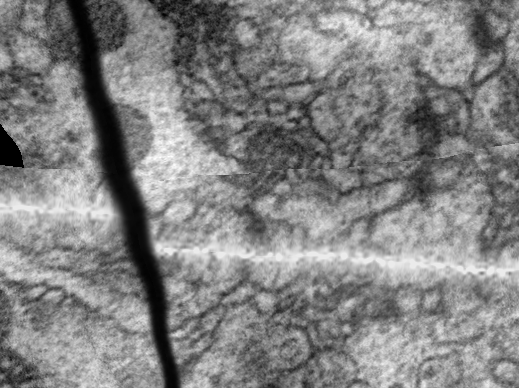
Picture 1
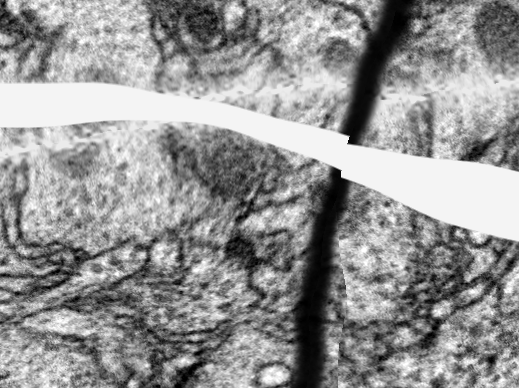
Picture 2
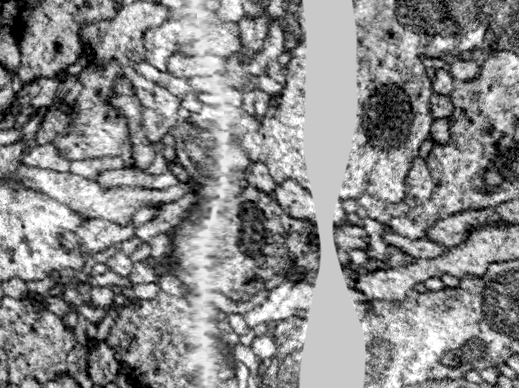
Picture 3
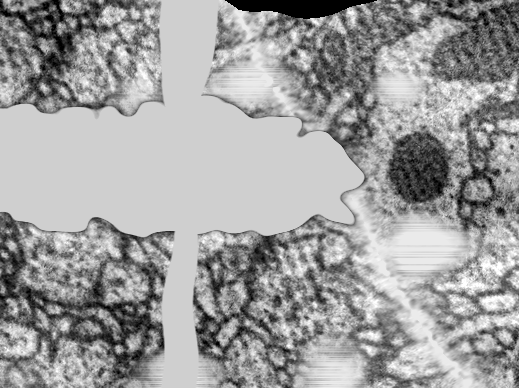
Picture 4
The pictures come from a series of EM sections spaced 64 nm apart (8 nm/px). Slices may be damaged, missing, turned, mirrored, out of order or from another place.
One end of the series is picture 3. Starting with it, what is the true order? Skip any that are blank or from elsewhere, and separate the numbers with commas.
3, 1, 4, 2

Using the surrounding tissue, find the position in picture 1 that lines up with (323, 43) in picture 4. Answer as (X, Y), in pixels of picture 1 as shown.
(228, 22)

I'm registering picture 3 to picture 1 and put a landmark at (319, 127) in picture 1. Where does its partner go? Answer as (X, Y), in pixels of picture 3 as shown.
(169, 120)

